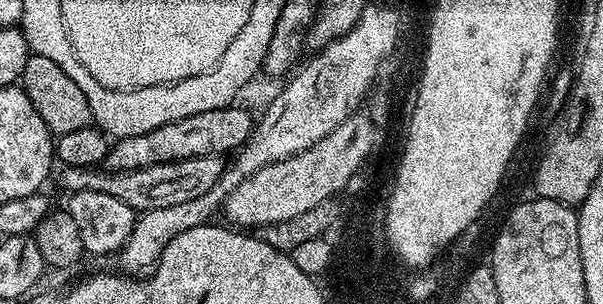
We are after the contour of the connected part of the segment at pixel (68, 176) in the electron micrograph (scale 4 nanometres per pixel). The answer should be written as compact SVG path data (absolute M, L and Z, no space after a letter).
M208 155L160 163L134 171L62 166L61 172L58 170L56 175L58 174L57 183L65 193L75 191L111 193L111 197L119 197L119 201L123 201L134 213L140 213L151 209L163 209L166 205L183 205L183 201L195 201L195 197L203 197L203 193L207 193L223 177L226 166L226 156Z

